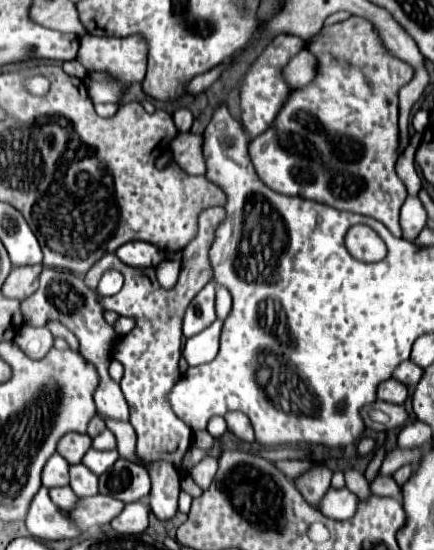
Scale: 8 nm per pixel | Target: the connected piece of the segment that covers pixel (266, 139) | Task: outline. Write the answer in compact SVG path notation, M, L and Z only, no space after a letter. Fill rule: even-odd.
M351 16L349 20L345 22L339 22L335 26L325 26L321 28L321 32L307 44L307 50L315 56L317 60L317 72L315 72L315 78L311 80L311 84L303 86L303 88L295 88L295 94L291 94L287 98L287 102L283 104L283 108L279 110L277 118L275 118L275 124L271 124L271 128L267 128L263 134L255 136L251 142L249 142L249 158L255 166L255 172L257 176L275 192L279 194L285 194L285 196L303 196L303 198L309 198L309 200L315 200L315 202L321 202L321 204L327 204L331 208L337 208L337 210L349 210L349 212L355 212L355 214L363 214L363 216L371 216L379 222L383 222L387 226L387 230L393 234L393 236L401 236L401 226L399 226L399 208L401 204L405 202L407 198L407 190L403 186L403 182L397 178L395 174L395 162L397 162L397 140L399 140L399 128L398 128L398 115L399 115L399 100L398 94L401 90L401 86L405 86L411 78L413 78L413 68L399 60L397 56L389 54L387 48L383 46L383 40L379 38L379 32L375 30L375 26L367 20L367 18L361 18L361 16Z

